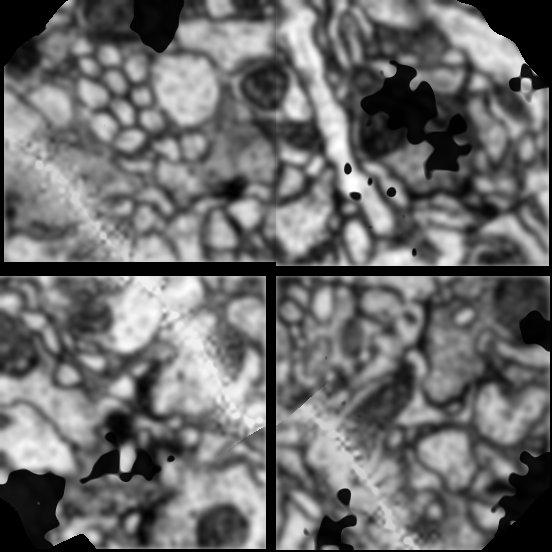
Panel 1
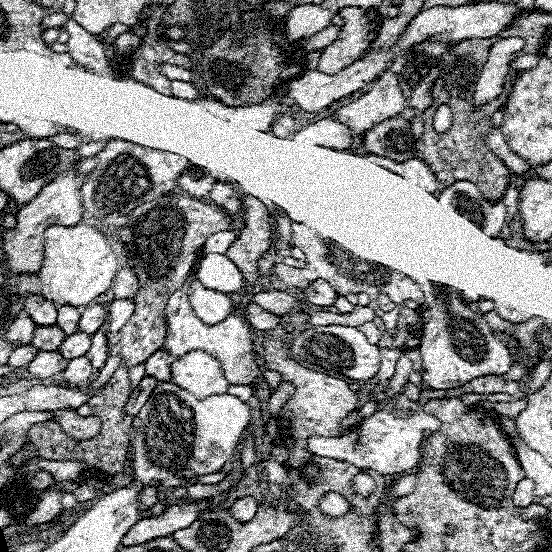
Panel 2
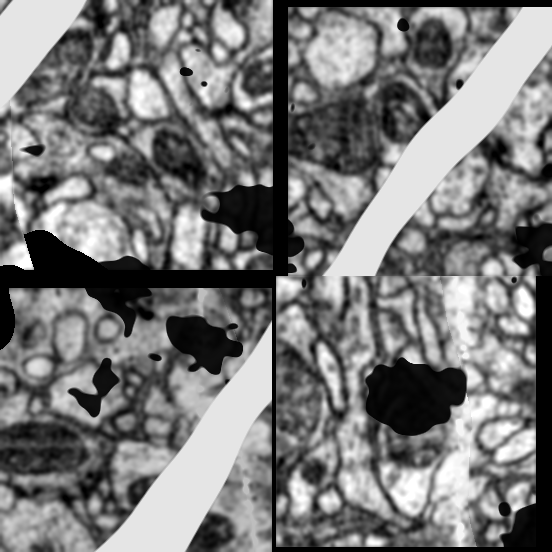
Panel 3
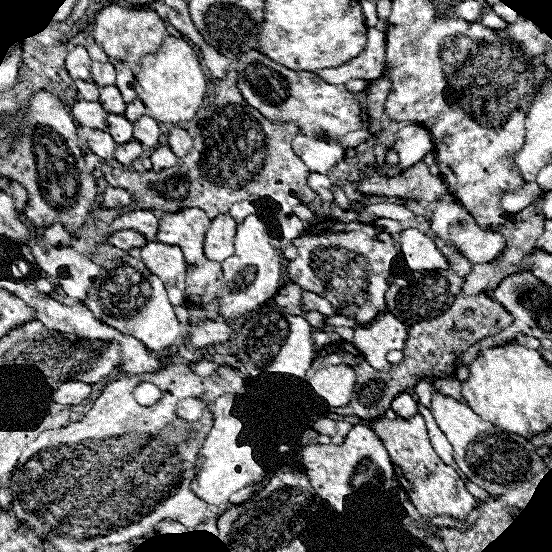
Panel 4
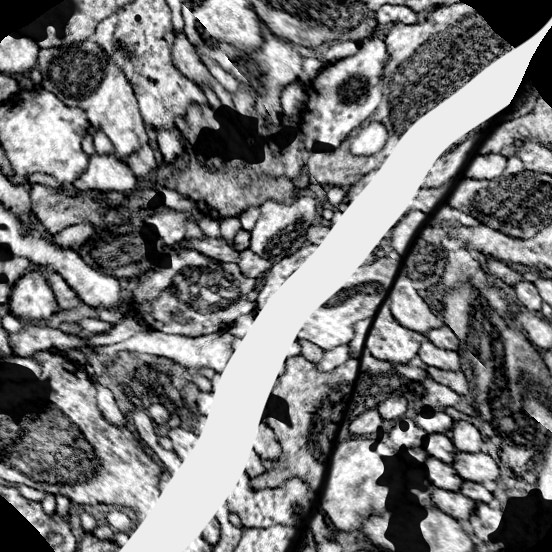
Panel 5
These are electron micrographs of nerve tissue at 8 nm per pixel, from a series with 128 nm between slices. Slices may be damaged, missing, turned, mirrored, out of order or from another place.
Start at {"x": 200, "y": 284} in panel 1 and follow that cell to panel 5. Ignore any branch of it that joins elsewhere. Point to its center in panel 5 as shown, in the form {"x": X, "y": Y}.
{"x": 389, "y": 340}

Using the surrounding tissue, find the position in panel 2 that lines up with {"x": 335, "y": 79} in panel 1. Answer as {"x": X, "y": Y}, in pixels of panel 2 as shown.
{"x": 166, "y": 82}

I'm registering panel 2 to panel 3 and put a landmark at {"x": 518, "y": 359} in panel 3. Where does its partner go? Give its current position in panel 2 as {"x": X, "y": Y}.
{"x": 123, "y": 333}

